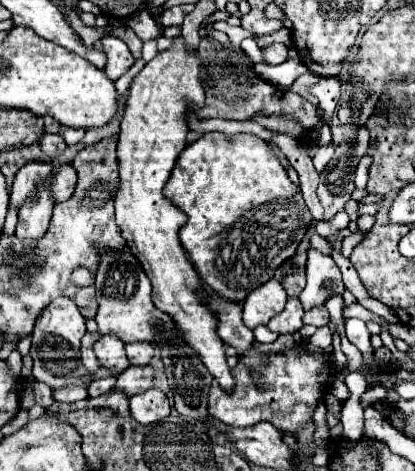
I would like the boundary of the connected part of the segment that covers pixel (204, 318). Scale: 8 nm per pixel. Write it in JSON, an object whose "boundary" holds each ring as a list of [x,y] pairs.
{"boundary":[[[178,35],[174,37],[170,49],[156,53],[156,57],[148,61],[134,77],[118,135],[120,185],[114,205],[118,219],[116,223],[126,237],[128,247],[136,253],[148,279],[152,281],[154,305],[174,317],[184,333],[184,339],[196,349],[196,353],[200,353],[200,359],[208,371],[220,381],[222,389],[230,391],[234,387],[234,379],[230,375],[230,367],[226,365],[224,343],[216,333],[216,315],[196,297],[194,291],[200,285],[198,275],[178,239],[178,229],[184,225],[186,215],[162,193],[180,151],[188,143],[186,135],[190,131],[190,109],[200,109],[206,99],[200,69],[200,55],[186,49],[184,37]]]}

